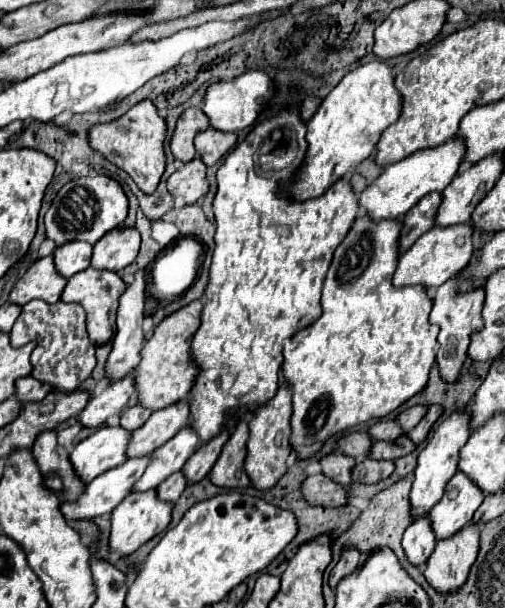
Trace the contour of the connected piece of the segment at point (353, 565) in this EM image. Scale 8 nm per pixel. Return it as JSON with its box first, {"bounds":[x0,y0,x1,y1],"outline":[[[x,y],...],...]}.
{"bounds":[328,549,360,589],"outline":[[[344,549],[338,565],[336,565],[336,567],[332,569],[332,573],[330,573],[330,579],[328,579],[330,587],[336,589],[336,583],[338,583],[342,577],[352,575],[352,573],[358,569],[358,561],[360,561],[360,553],[356,553],[356,549]]]}

